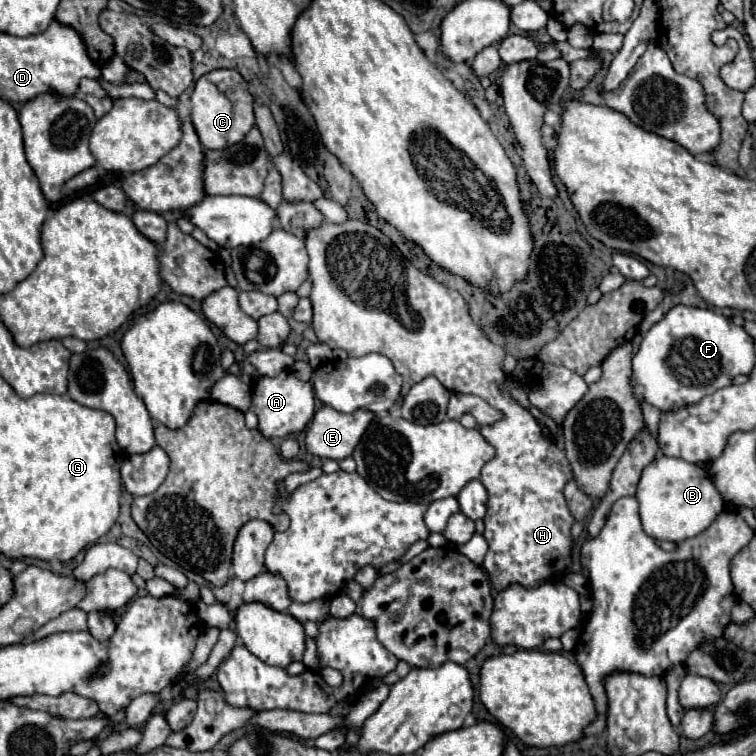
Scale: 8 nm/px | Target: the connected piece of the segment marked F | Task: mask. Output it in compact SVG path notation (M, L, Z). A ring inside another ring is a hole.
M683 304L673 306L663 320L651 326L651 330L643 336L639 352L633 356L633 374L631 386L633 396L637 402L647 402L661 412L681 410L701 402L707 394L713 394L719 388L731 386L733 378L739 374L749 374L755 366L755 352L753 352L753 338L729 318L715 314L713 310L705 308L683 308Z

